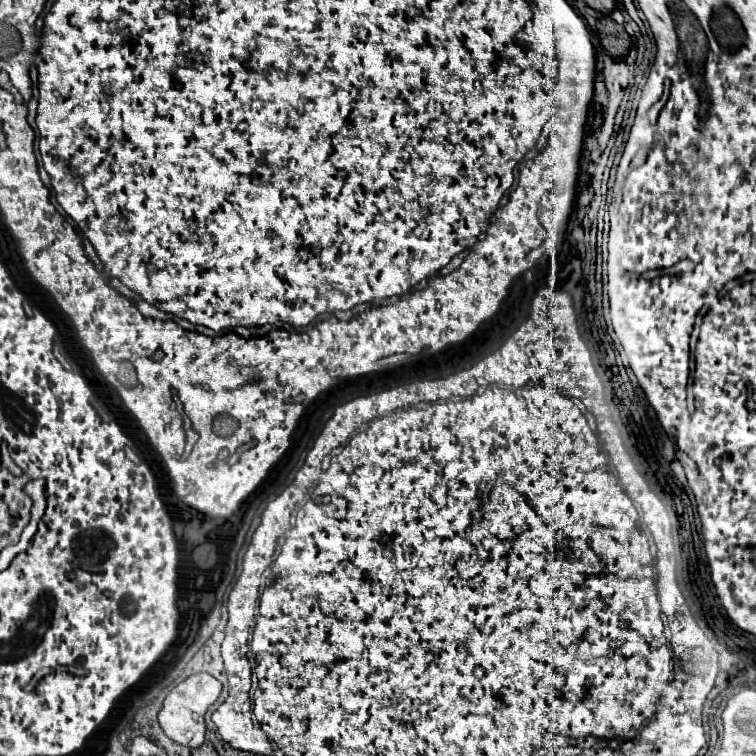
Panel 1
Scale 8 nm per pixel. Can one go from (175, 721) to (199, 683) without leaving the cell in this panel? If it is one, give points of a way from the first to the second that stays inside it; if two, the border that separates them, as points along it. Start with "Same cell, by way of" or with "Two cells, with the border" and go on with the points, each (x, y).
Same cell, by way of (182, 701)

